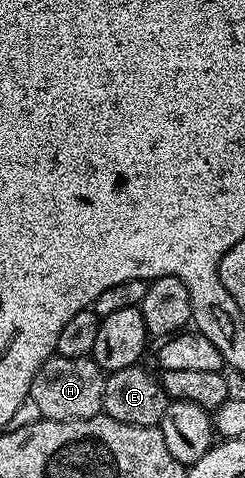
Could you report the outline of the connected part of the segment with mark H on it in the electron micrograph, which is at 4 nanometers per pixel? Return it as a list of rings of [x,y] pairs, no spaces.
[[[62,357],[48,359],[38,369],[32,382],[31,406],[40,410],[45,419],[89,419],[101,414],[105,372],[90,357]]]

